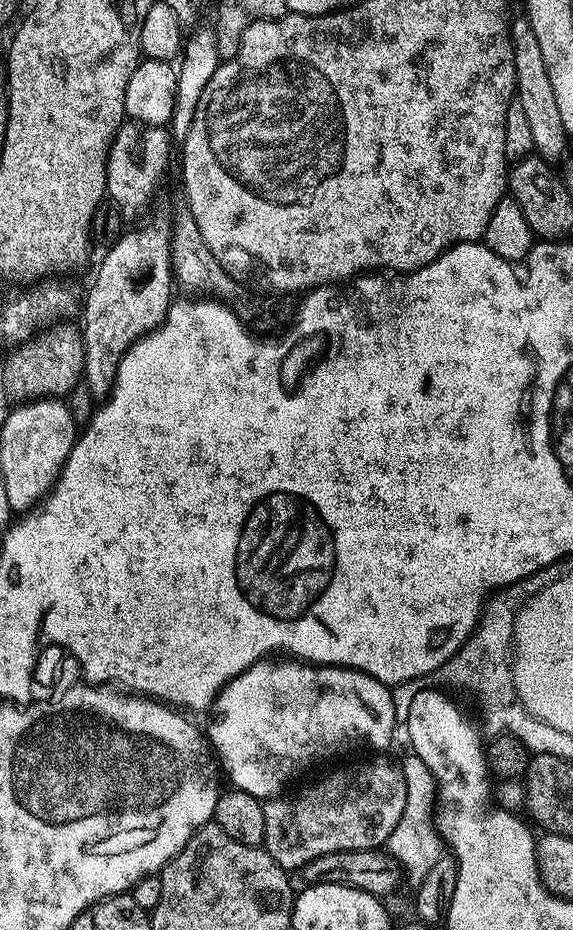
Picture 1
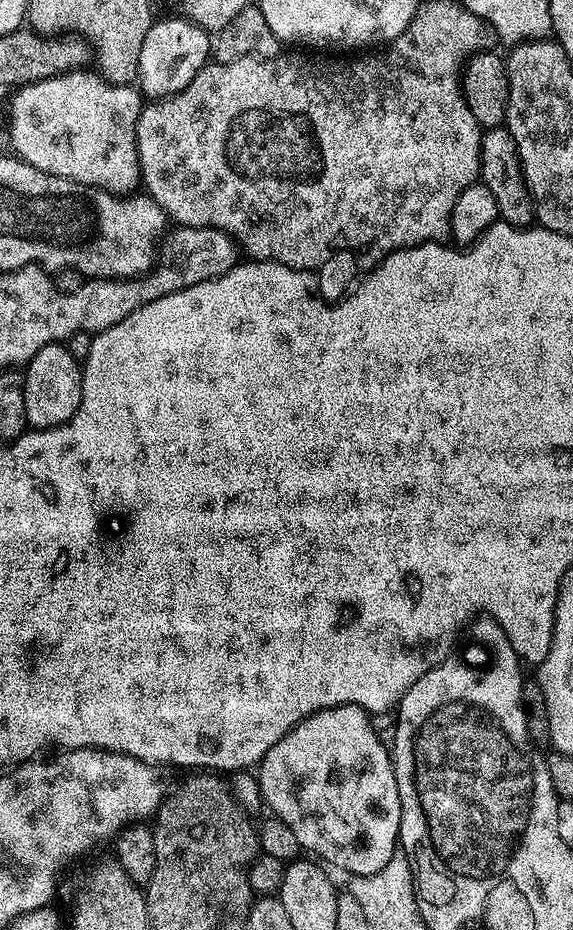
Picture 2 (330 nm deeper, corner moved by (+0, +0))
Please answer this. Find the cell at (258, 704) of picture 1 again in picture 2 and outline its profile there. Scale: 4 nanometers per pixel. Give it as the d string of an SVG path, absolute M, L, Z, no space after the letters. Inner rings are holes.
M343 704L333 708L324 708L312 716L307 716L300 723L295 724L281 740L274 742L274 746L270 746L270 750L266 750L266 754L260 759L258 765L258 779L260 781L260 798L266 808L269 808L267 811L271 815L277 816L282 822L286 822L286 826L290 826L290 831L298 837L301 849L305 853L319 858L325 865L333 864L334 867L341 868L342 871L348 872L347 874L352 876L369 876L382 870L382 866L386 866L386 862L390 862L390 858L398 851L400 819L402 818L402 802L398 798L398 782L392 769L390 752L380 743L378 732L371 726L371 715L364 709L353 704Z

